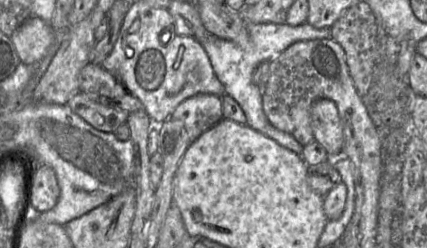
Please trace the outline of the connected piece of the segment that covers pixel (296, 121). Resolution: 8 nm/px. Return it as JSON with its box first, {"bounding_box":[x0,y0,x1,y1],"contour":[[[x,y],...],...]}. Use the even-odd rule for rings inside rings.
{"bounding_box":[262,37,381,158],"contour":[[[331,37],[300,41],[289,46],[270,61],[269,79],[262,91],[262,106],[268,121],[278,130],[292,135],[303,147],[314,140],[311,106],[314,101],[326,98],[336,104],[341,119],[343,156],[358,158],[368,153],[381,153],[381,140],[350,76],[345,52]]]}

